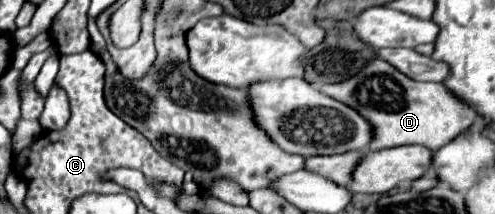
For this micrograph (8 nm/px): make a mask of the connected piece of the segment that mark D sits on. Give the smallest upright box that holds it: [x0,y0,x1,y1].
[321,58,477,152]

